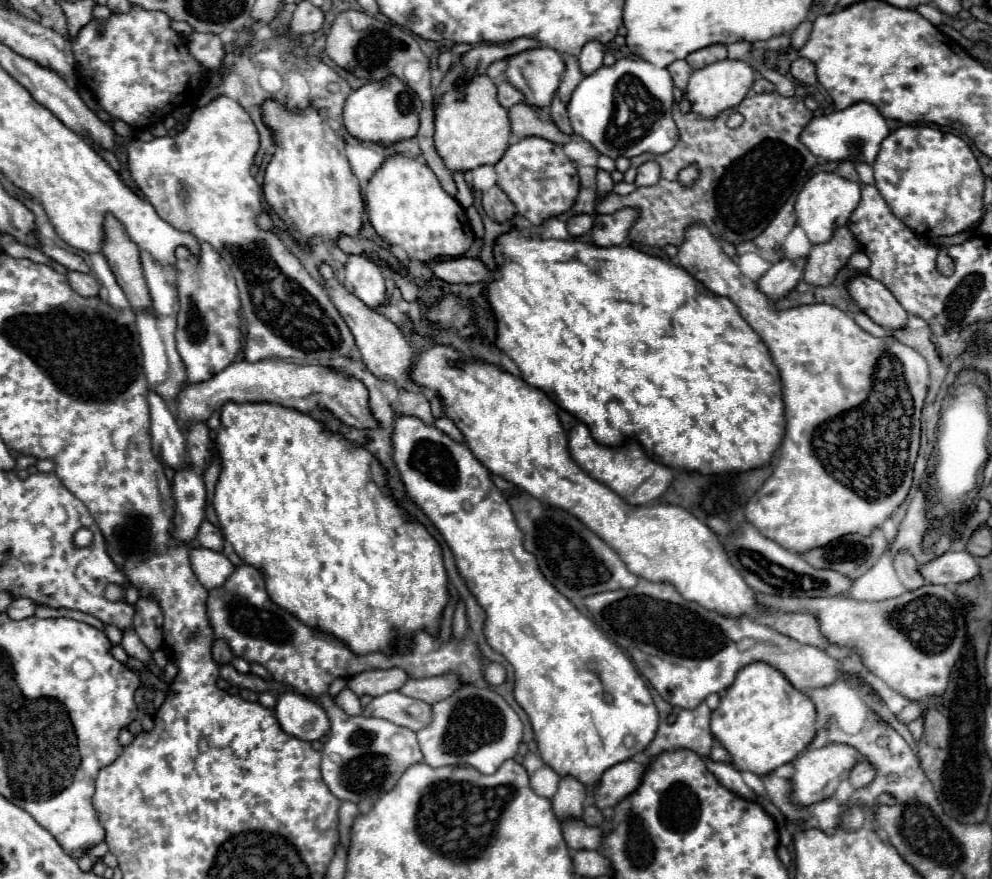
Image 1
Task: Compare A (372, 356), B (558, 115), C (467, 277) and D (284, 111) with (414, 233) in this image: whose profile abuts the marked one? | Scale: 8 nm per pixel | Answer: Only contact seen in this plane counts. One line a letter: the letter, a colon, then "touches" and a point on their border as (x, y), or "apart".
A: apart
B: apart
C: touches (443, 258)
D: touches (363, 200)

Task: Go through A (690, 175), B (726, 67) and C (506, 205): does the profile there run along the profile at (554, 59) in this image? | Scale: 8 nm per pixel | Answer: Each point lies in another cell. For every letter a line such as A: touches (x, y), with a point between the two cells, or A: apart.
A: apart
B: apart
C: apart

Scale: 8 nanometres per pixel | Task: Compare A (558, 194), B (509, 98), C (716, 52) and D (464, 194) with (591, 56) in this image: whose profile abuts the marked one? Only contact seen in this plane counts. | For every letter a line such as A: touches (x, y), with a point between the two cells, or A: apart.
A: apart
B: apart
C: apart
D: apart

